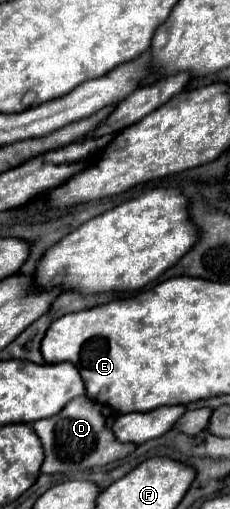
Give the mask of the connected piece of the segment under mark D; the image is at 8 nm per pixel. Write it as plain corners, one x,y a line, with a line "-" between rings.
82,395
70,401
58,415
40,419
34,423
34,431
38,433
42,447
44,447
44,463
42,473
66,473
66,471
78,471
78,469
92,469
108,465
110,461
124,459
130,455
136,447
130,443
118,443
114,439
114,433
110,431
110,425
114,423
114,413
108,409
108,423
106,423
106,407
92,401
90,397

